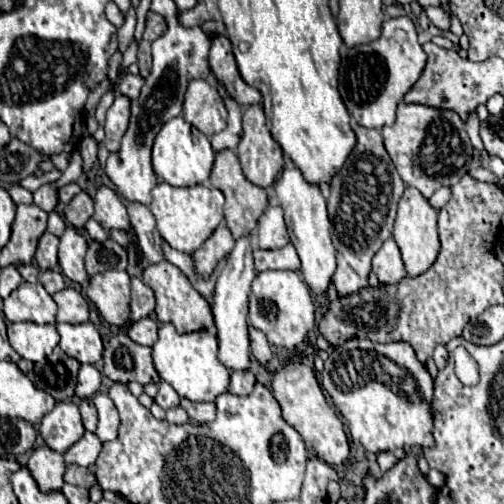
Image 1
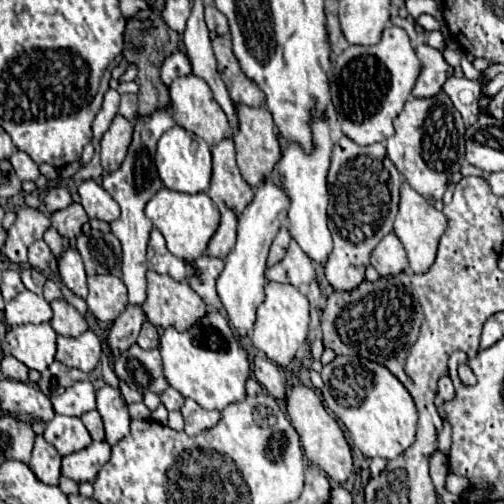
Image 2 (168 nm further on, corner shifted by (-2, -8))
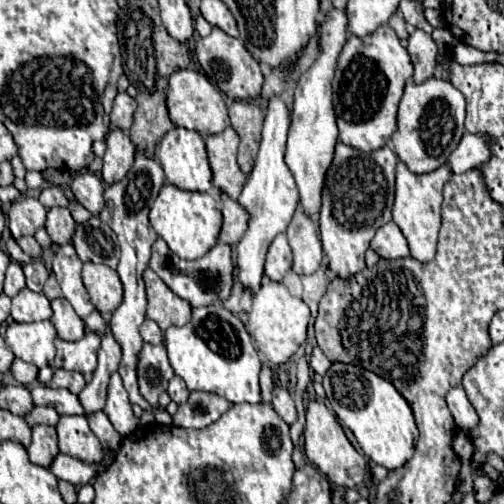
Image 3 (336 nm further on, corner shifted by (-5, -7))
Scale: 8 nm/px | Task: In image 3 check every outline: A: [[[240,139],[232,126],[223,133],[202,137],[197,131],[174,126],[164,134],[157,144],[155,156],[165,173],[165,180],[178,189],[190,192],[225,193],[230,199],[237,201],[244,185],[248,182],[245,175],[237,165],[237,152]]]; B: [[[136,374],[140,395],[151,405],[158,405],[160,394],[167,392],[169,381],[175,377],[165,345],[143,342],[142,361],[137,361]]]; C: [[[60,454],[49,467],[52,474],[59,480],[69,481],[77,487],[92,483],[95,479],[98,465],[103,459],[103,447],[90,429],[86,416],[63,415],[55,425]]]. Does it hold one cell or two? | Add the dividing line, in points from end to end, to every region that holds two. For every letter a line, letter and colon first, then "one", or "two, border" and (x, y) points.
A: two, border (205, 138), (205, 148), (214, 190)
B: one
C: two, border (60, 453), (63, 452), (76, 456), (88, 462), (99, 462)

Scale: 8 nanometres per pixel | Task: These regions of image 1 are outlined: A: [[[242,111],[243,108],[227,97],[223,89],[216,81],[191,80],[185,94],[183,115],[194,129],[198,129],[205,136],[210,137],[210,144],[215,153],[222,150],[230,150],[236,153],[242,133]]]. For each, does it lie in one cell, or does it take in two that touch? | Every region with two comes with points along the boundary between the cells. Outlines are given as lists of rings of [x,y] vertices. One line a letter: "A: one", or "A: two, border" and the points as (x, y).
A: two, border (213, 82), (222, 98), (227, 111), (227, 117), (226, 125), (220, 131), (209, 136)

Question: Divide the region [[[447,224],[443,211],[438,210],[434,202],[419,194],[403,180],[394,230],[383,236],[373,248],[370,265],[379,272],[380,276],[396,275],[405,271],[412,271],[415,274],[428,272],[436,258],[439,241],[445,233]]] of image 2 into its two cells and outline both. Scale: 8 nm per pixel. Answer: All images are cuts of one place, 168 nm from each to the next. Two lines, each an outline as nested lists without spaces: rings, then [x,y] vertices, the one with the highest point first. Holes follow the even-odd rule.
[[[402,181],[398,211],[392,230],[405,247],[410,271],[423,274],[431,268],[438,250],[441,236],[445,233],[448,224],[443,211],[434,206],[434,202],[415,191],[406,181]]]
[[[393,231],[383,236],[377,246],[373,248],[370,265],[379,272],[380,276],[410,271],[405,247]]]

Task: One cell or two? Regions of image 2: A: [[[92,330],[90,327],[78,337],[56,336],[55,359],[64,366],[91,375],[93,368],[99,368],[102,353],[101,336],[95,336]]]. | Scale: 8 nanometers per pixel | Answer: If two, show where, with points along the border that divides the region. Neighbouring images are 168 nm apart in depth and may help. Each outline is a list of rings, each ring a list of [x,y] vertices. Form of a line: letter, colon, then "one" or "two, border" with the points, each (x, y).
A: one

